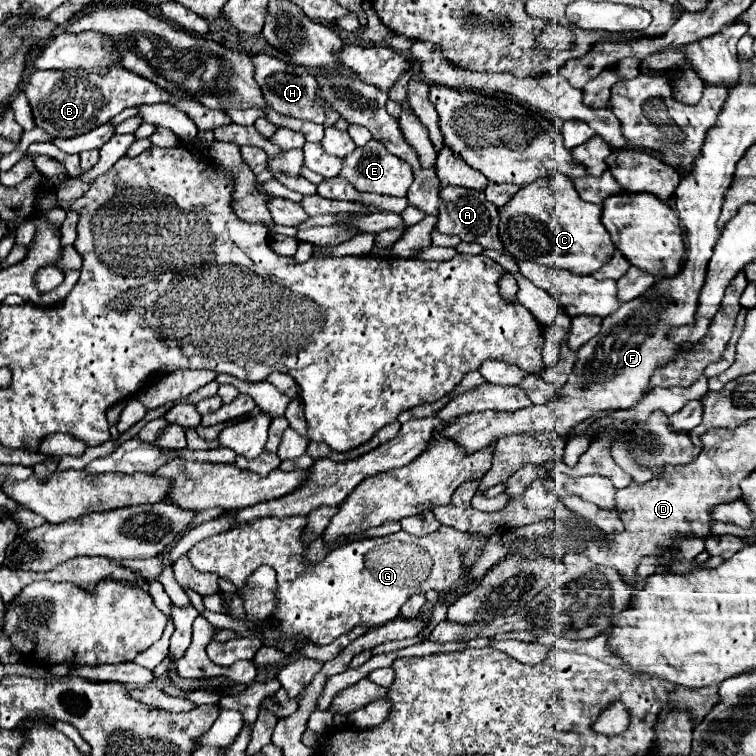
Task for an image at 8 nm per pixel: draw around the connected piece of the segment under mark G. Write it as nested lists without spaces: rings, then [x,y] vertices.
[[[292,516],[242,524],[230,532],[198,542],[188,552],[188,558],[196,570],[212,572],[232,582],[238,594],[258,566],[272,566],[278,582],[278,604],[272,612],[272,620],[280,628],[280,634],[302,636],[318,646],[326,646],[358,624],[368,622],[378,628],[394,620],[404,602],[416,592],[464,592],[470,588],[466,572],[488,542],[486,536],[456,532],[448,526],[440,526],[424,538],[414,538],[400,530],[382,538],[364,538],[340,544],[330,550],[322,562],[310,564],[304,560],[308,544],[302,542],[306,522],[306,516]]]

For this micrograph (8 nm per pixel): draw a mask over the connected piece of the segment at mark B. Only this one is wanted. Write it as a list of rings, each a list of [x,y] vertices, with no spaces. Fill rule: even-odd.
[[[112,64],[104,74],[84,70],[36,70],[28,78],[24,92],[30,100],[36,126],[44,128],[54,138],[72,138],[90,132],[92,128],[106,124],[124,108],[170,102],[174,98],[170,92],[164,92],[164,88],[156,88],[156,84],[120,64]]]

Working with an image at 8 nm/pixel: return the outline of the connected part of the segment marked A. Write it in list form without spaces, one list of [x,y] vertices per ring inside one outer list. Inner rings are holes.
[[[446,186],[440,190],[440,198],[442,198],[442,204],[438,208],[436,230],[440,230],[442,234],[454,234],[462,242],[478,242],[482,248],[494,248],[500,252],[504,250],[498,238],[498,230],[496,230],[498,220],[500,220],[498,208],[490,204],[482,192],[460,188],[460,186]]]

